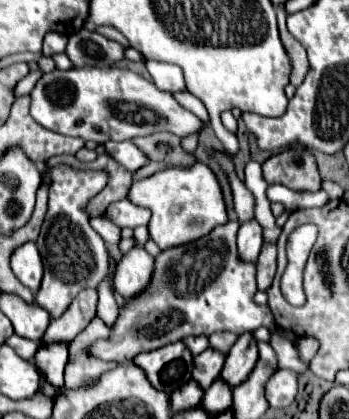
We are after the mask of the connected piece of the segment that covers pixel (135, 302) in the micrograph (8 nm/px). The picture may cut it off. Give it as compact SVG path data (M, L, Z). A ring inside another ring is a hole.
M229 220L199 240L161 250L155 258L149 286L125 300L125 306L119 308L117 322L111 326L109 338L93 342L87 354L121 364L131 362L141 352L157 350L187 336L211 336L223 330L243 334L259 326L275 328L269 306L257 306L253 302L257 292L255 262L239 260L235 244L239 227L237 220Z

